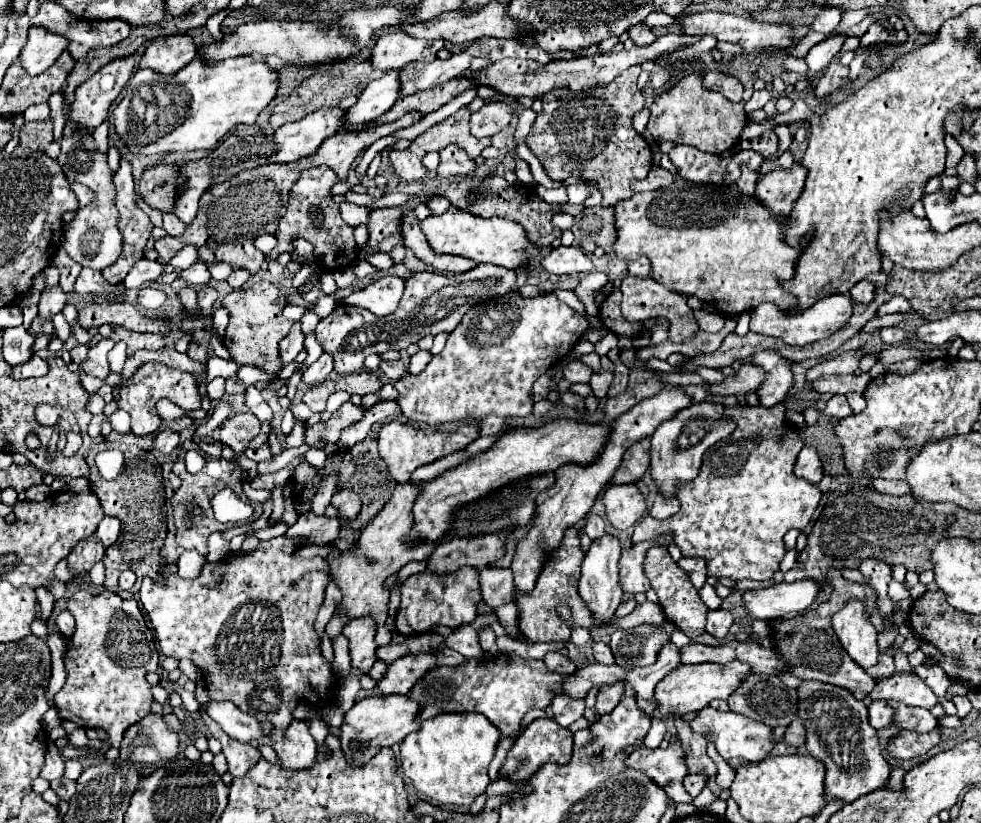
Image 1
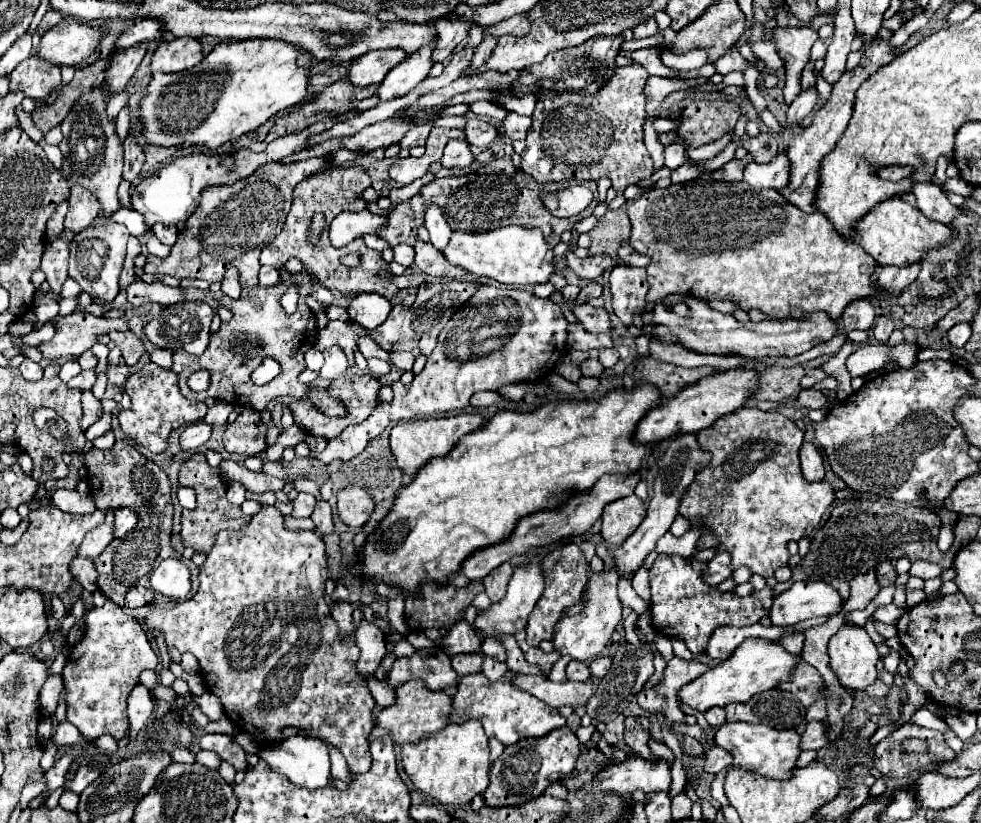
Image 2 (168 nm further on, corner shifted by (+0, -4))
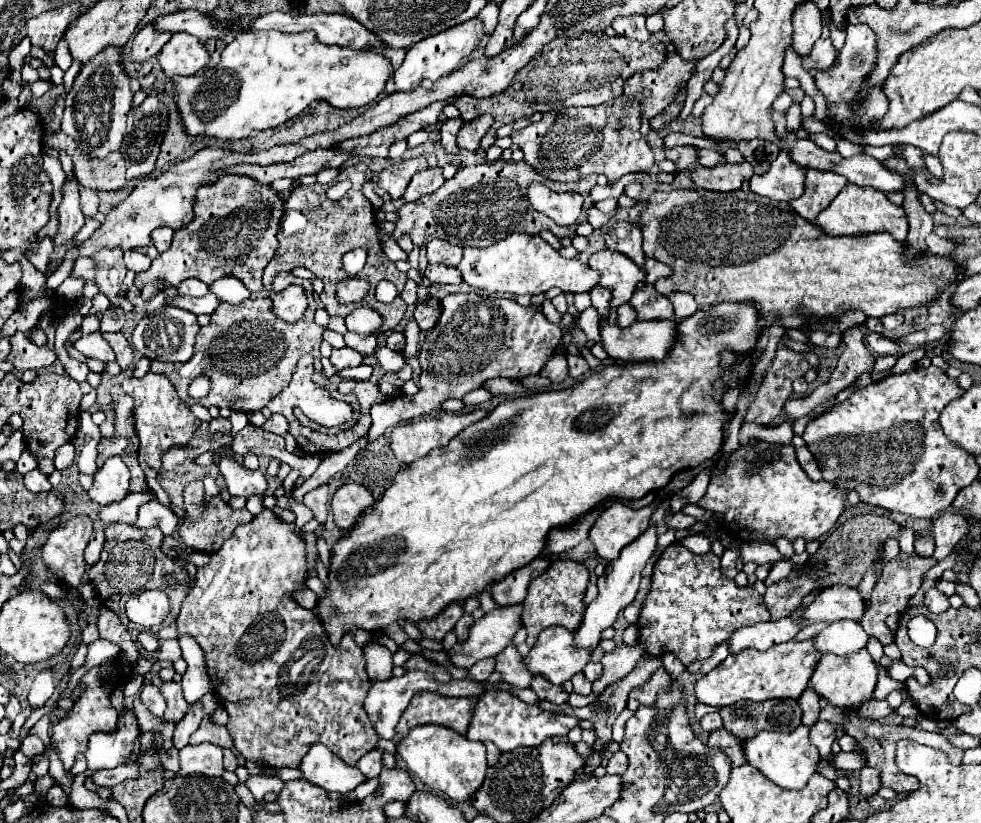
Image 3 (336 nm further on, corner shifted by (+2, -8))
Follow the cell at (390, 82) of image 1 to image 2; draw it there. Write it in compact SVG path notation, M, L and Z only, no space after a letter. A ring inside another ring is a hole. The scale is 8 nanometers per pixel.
M435 43L425 45L417 53L409 55L403 63L393 67L393 71L389 71L389 75L383 79L383 83L377 89L379 103L407 95L417 83L421 83L429 75L429 69L433 65L429 61L433 47L435 47Z

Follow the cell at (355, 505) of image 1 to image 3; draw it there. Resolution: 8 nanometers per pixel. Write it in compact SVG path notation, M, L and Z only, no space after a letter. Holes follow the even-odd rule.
M345 483L341 485L331 501L331 511L335 517L335 523L341 531L349 531L357 517L375 503L371 491L357 483Z

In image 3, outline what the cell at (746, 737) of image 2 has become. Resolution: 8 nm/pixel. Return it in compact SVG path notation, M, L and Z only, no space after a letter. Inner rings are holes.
M799 727L791 733L771 733L761 731L759 735L745 741L745 755L751 765L755 765L767 779L771 779L775 785L783 789L803 789L811 775L817 773L817 765L821 761L821 755L815 745L809 741L809 727Z

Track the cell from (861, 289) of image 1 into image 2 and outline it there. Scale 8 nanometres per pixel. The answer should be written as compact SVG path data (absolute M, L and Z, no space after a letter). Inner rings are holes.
M869 299L849 303L841 315L843 329L869 329L875 321L875 307Z

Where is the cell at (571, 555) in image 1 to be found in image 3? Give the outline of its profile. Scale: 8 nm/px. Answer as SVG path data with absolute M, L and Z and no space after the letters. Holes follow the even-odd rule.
M571 559L553 561L543 575L535 577L529 583L529 593L523 601L523 615L521 615L521 621L527 627L527 645L533 647L539 633L553 625L561 625L569 631L579 629L579 623L583 621L583 611L585 611L583 597L587 591L587 583L589 583L589 571L581 563Z

